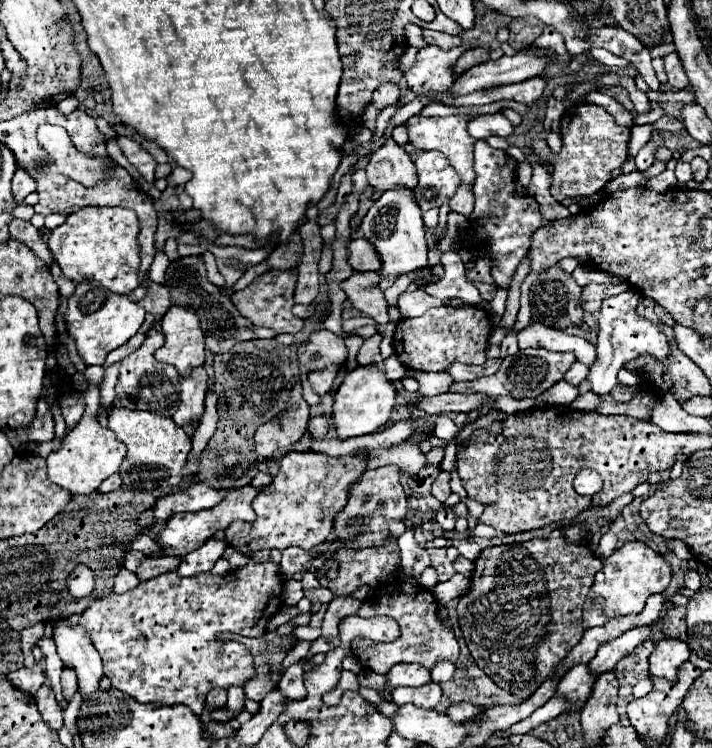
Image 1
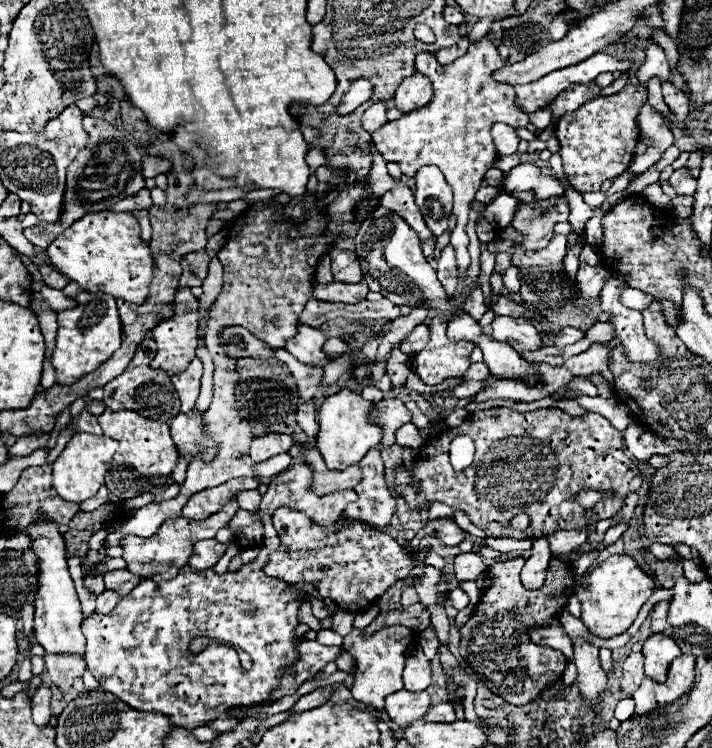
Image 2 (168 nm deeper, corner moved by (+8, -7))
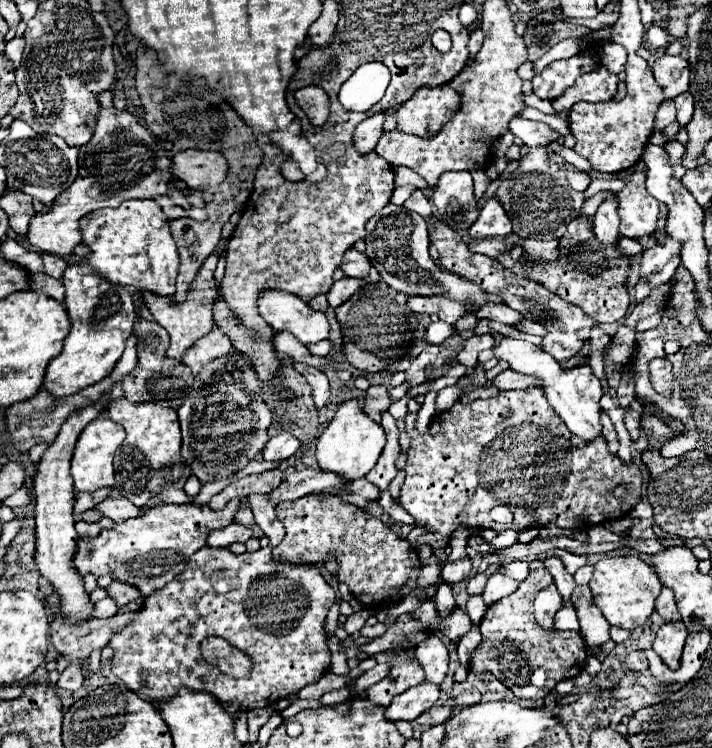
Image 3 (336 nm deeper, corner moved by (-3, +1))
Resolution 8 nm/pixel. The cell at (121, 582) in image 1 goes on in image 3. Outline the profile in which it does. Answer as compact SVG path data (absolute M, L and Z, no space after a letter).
M108 596L108 598L100 600L100 602L96 602L94 616L96 616L96 618L110 618L110 616L114 616L118 610L120 610L120 606L116 604L116 600Z

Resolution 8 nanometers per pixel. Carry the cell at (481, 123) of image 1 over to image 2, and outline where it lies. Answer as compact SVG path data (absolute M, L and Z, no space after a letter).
M495 124L493 126L493 140L495 140L495 146L501 156L517 152L519 136L517 136L515 128L509 128L507 124Z

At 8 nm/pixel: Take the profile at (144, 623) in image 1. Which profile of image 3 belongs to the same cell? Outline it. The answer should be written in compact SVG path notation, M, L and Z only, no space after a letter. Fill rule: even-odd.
M252 494L246 500L252 506L256 524L270 538L270 546L260 548L258 552L244 554L234 554L226 548L200 548L200 552L190 558L182 574L178 574L164 588L154 590L150 596L144 596L144 604L140 612L134 612L134 620L110 638L108 646L114 650L110 670L140 698L146 698L150 702L168 702L172 700L174 692L186 686L194 692L212 694L226 708L226 712L234 716L238 712L272 706L278 698L284 698L290 692L298 692L306 684L316 682L326 672L330 664L330 650L326 646L324 618L330 606L336 602L336 592L322 578L316 566L272 562L272 548L282 542L284 526L278 520L268 494ZM212 634L222 636L232 646L252 657L254 666L247 676L230 678L200 656L200 642Z

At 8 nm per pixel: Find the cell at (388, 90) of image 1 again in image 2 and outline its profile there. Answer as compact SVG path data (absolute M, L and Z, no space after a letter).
M375 102L375 104L371 104L367 110L365 110L365 114L363 114L363 120L361 120L361 126L363 126L363 130L367 130L369 134L373 134L375 130L379 130L385 122L387 122L387 118L385 118L385 104L381 104L381 102Z

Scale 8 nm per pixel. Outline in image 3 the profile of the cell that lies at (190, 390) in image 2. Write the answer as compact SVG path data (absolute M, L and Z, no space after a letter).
M216 326L210 330L210 334L206 334L204 338L200 338L182 358L182 362L192 370L194 376L200 374L200 370L204 366L208 366L212 360L226 356L230 350L230 340L226 334L222 334Z

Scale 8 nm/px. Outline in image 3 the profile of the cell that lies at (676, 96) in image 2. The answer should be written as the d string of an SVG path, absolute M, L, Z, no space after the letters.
M682 92L680 96L676 96L676 110L678 110L678 124L686 126L692 120L692 112L694 112L694 100L690 92Z

